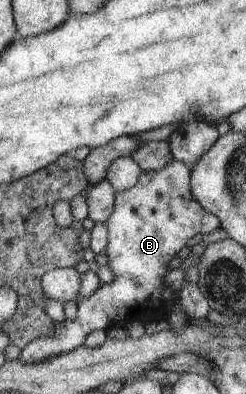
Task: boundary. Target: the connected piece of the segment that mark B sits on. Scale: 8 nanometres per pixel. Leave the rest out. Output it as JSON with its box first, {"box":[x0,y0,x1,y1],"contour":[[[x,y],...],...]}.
{"box":[18,159,222,364],"contour":[[[173,159],[161,170],[143,171],[133,188],[117,192],[114,212],[106,222],[109,240],[107,250],[105,250],[108,258],[107,266],[111,268],[114,280],[110,284],[102,283],[102,286],[89,298],[77,301],[77,317],[75,319],[66,319],[65,322],[55,323],[55,332],[51,332],[51,336],[41,336],[27,344],[21,351],[21,355],[18,356],[23,364],[41,363],[49,356],[59,356],[62,353],[73,351],[74,348],[83,346],[87,336],[93,330],[107,331],[109,326],[115,322],[115,304],[117,304],[117,322],[121,322],[131,314],[131,310],[139,312],[143,300],[147,300],[147,298],[159,300],[159,296],[163,300],[163,294],[167,292],[168,287],[166,278],[169,275],[169,272],[165,270],[165,264],[197,233],[208,234],[220,228],[222,223],[218,216],[207,212],[204,205],[199,204],[199,201],[193,198],[189,178],[191,178],[191,166],[183,164],[183,161]]]}

